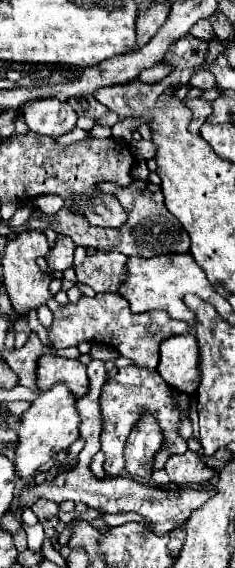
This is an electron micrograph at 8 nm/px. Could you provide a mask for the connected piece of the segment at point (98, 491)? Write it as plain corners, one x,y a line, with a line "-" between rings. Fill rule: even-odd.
93,360
87,366
89,374
89,394
77,400
77,410
81,416
81,438
85,440
85,448
79,452
79,464
75,470
69,472
59,472
55,478
43,482
43,484
27,484
19,492
17,506
19,508
31,508
37,500
53,500
53,502
63,502
63,500
73,500
73,502
83,502
89,508
95,510
105,510
107,514
123,514
123,512
137,512
151,520
149,530
155,534
169,534
171,530
183,526
187,522
187,516
195,512
195,508
203,506
215,490
189,490
189,488
179,488
179,490
163,490
151,484
143,484
131,478
103,478
97,480
93,472
89,470
91,456
95,454
95,448
99,448
99,434
101,434
101,414
99,414
99,396
101,388
107,382
107,372
105,372
105,362

